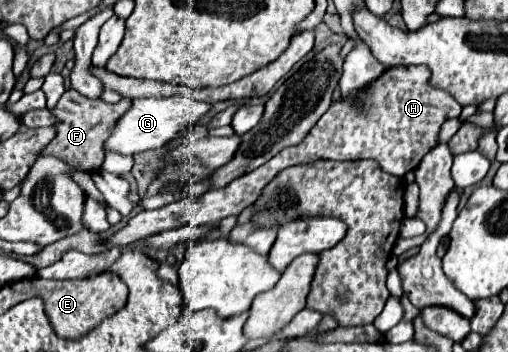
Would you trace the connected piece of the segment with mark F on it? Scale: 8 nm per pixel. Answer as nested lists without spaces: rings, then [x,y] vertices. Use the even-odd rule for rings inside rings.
[[[66,89],[60,101],[56,103],[56,107],[50,109],[50,113],[56,117],[54,123],[56,137],[40,151],[40,155],[58,157],[76,171],[88,171],[88,173],[98,171],[104,163],[104,151],[100,149],[100,141],[108,137],[108,129],[112,127],[112,121],[116,121],[116,117],[120,117],[124,111],[128,111],[128,105],[130,99],[122,99],[120,103],[110,105],[100,99],[92,101],[74,89]]]

